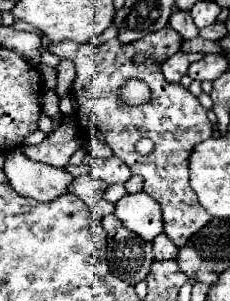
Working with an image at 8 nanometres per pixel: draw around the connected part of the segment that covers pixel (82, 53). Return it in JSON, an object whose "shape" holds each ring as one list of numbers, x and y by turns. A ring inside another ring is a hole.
{"shape":[[162,28,162,32,152,32,146,38,130,42,130,44,124,44,118,38,112,38,112,40,108,40,108,42,96,46,96,48,92,44,76,44,76,42,70,42,70,40,52,42,48,46,48,50,52,54,56,54,58,58,68,58,76,64,72,98,76,100,76,122,78,122,80,130,84,130,86,136,98,138,104,144,108,144,112,148,112,152,132,170,132,174,138,174,138,176,144,178,144,192,150,194,162,206,164,232,176,246,184,244,194,232,198,232,198,228,202,228,210,220,210,214,200,206,194,190,188,184,188,156,190,156,194,144,212,136,212,124,210,124,210,120,204,112,204,106,198,102,198,98,192,96,180,84,166,82,166,78,162,76,162,64,166,62,166,58,176,54,180,50,180,46,182,46,182,38,172,28],[126,78,144,80,152,90,152,98,142,108,132,108,132,110,122,112,120,106,118,106,118,90,120,90,120,86,124,84],[140,138,150,138,154,142,152,154,148,154,148,156,136,154,134,144]]}

